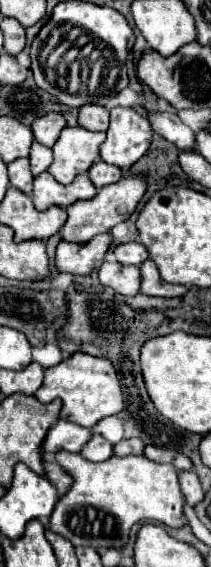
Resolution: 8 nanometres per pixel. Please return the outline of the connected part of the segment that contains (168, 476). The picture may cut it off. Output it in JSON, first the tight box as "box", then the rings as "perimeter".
{"box":[50,450,184,548],"perimeter":[[[64,450],[56,454],[56,462],[74,482],[68,492],[60,496],[50,516],[50,530],[58,532],[74,546],[120,548],[128,542],[132,524],[140,520],[156,520],[170,528],[182,526],[184,496],[174,466],[156,464],[146,456],[110,456],[104,462],[90,462],[80,454]]]}

